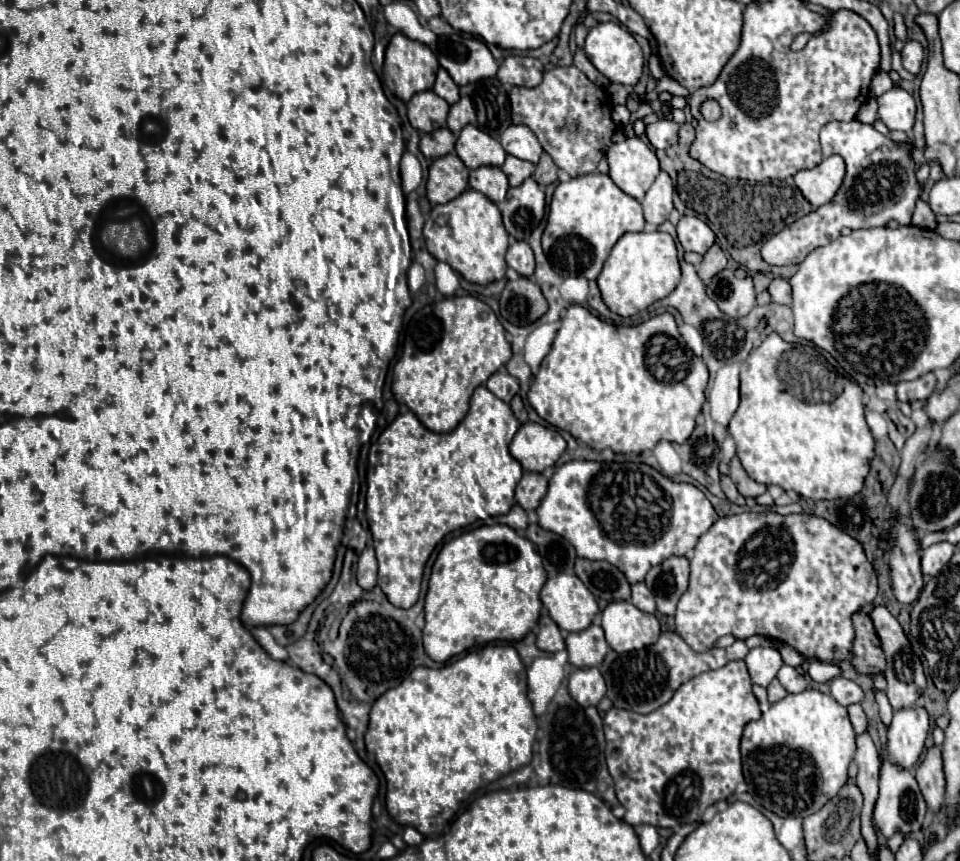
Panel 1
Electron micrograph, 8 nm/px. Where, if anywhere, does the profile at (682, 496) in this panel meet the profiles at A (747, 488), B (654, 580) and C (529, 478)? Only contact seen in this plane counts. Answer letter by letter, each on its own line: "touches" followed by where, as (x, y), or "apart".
A: apart
B: touches (662, 561)
C: touches (543, 496)

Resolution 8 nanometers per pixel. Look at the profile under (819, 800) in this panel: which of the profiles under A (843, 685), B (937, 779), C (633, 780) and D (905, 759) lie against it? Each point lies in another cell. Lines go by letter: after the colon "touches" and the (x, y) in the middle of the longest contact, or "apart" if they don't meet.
A: touches (835, 700)
B: apart
C: touches (739, 746)
D: apart

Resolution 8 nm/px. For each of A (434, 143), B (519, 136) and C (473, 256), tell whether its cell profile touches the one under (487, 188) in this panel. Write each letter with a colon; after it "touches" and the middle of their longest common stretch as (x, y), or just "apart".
A: apart
B: apart
C: touches (483, 195)

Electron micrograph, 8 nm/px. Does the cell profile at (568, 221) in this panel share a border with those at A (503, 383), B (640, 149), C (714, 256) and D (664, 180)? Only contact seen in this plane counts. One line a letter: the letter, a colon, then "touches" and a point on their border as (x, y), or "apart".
A: apart
B: touches (621, 189)
C: apart
D: touches (643, 214)

